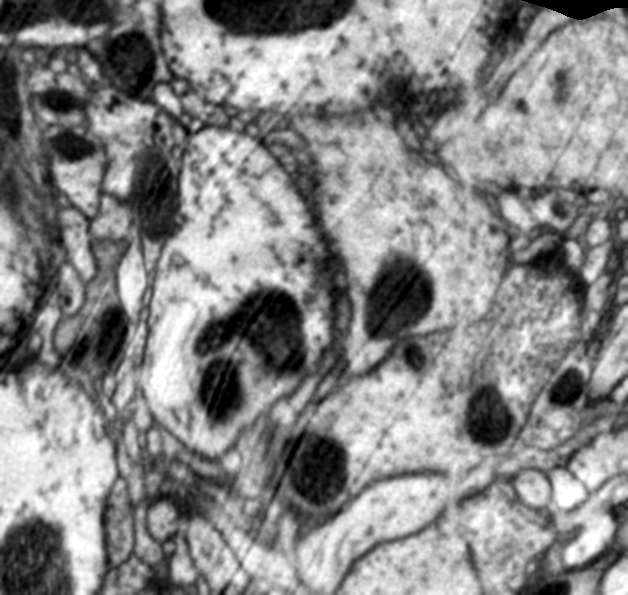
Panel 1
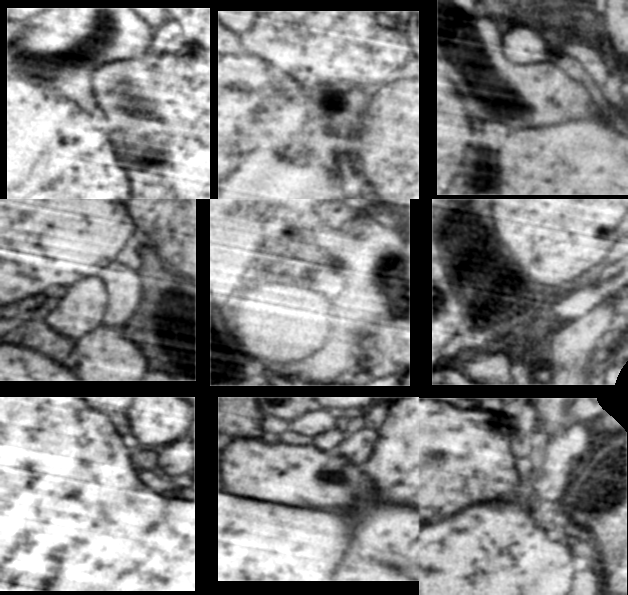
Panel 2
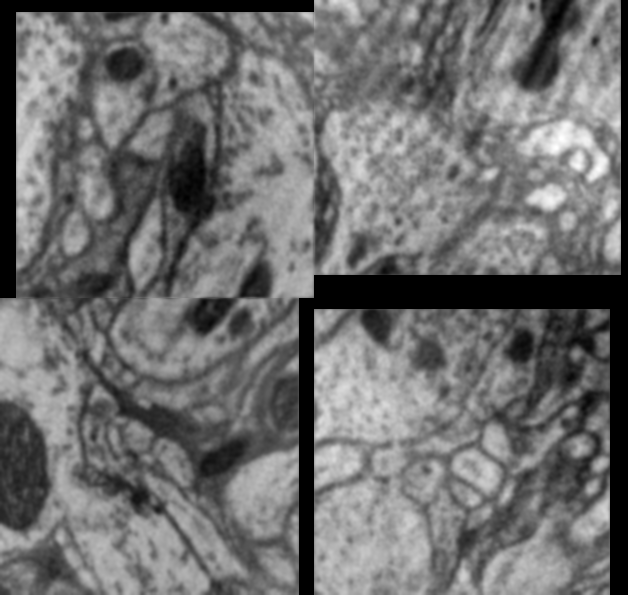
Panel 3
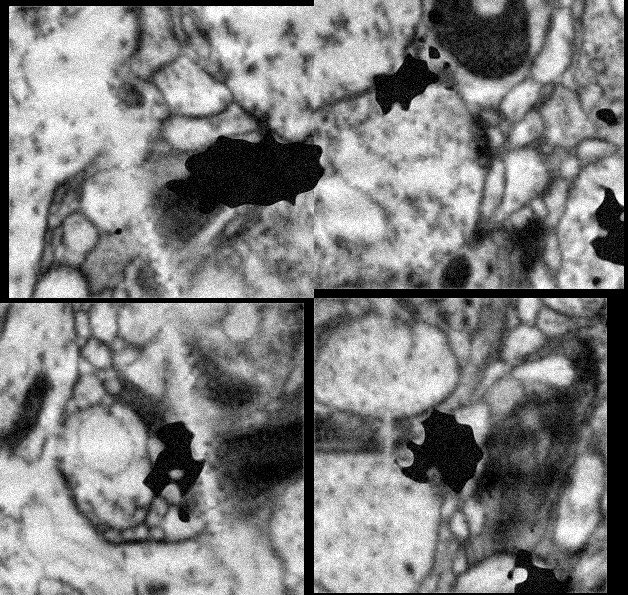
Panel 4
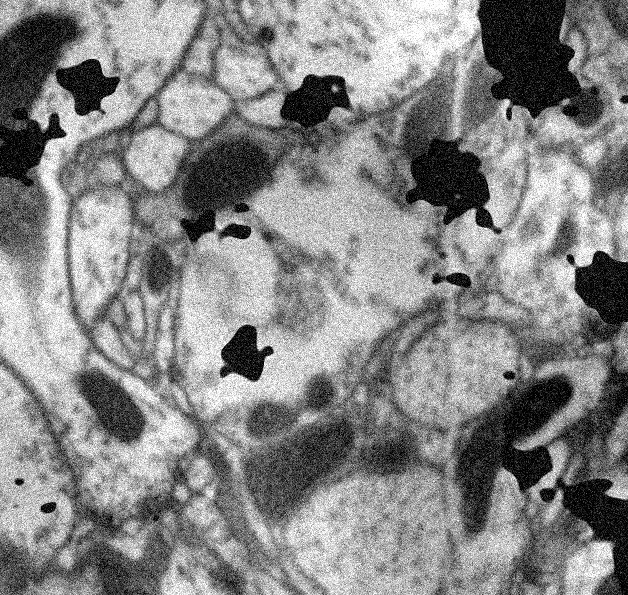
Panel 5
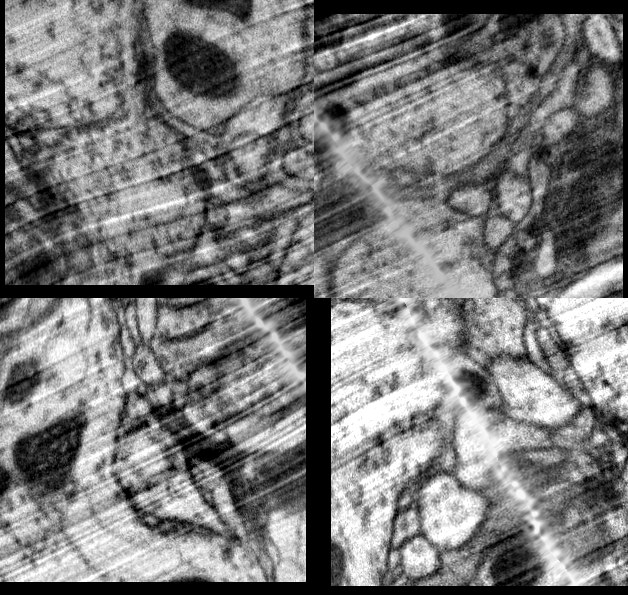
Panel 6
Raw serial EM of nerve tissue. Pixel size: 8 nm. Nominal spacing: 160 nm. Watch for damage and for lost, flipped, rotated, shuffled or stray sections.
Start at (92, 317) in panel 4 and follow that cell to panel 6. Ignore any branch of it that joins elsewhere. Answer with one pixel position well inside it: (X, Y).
(146, 303)

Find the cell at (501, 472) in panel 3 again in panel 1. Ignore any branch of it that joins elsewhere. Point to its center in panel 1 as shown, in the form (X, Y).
(535, 487)

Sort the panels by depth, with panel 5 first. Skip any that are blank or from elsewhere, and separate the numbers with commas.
5, 2, 4, 6, 3, 1

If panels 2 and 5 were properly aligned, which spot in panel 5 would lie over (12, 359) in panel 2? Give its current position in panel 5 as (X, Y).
(173, 9)

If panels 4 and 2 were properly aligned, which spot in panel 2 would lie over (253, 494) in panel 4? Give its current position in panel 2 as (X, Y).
(512, 279)

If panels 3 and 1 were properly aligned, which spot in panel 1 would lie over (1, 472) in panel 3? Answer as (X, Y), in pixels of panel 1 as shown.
(34, 580)

